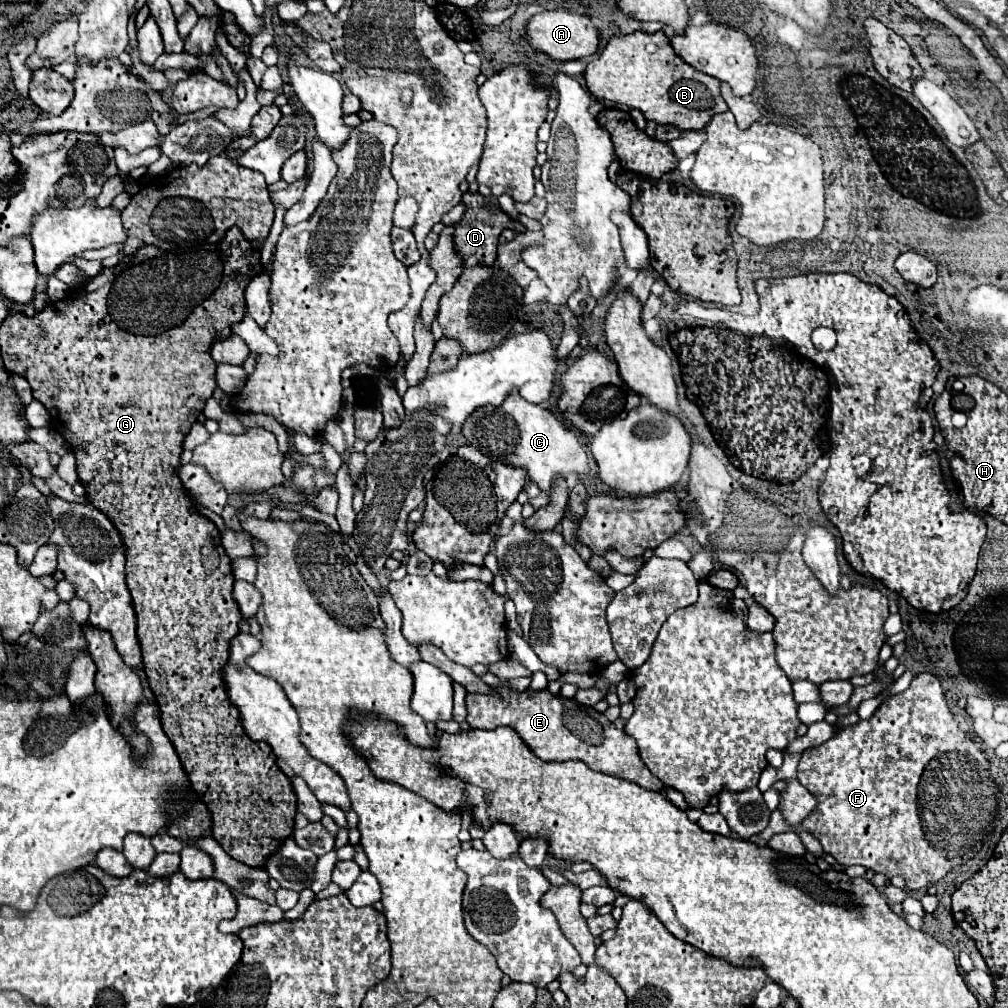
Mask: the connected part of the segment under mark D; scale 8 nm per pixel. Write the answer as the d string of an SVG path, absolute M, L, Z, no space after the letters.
M467 192L463 198L463 204L465 204L465 214L463 214L461 222L455 224L455 234L453 234L455 250L461 256L465 266L473 266L473 264L493 266L495 250L497 250L497 238L499 238L501 230L503 228L515 228L515 226L517 226L517 230L525 230L525 228L521 226L521 222L515 222L515 220L511 222L511 218L507 218L507 214L501 212L499 208L485 210L483 208L485 196L481 196L481 194L469 194Z

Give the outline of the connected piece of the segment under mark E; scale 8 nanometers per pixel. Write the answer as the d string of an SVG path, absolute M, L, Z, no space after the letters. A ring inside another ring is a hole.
M499 686L495 690L499 692L499 696L467 694L467 712L469 712L467 724L471 728L493 730L497 726L509 726L523 738L529 750L545 762L581 760L591 770L601 770L605 774L627 778L647 790L657 790L657 792L663 790L663 782L657 776L653 776L641 762L635 740L627 736L623 730L617 730L595 708L577 706L575 700L553 696L547 689L541 692L531 692L528 689L521 694L511 692L507 686ZM567 718L573 718L573 730L569 730Z

